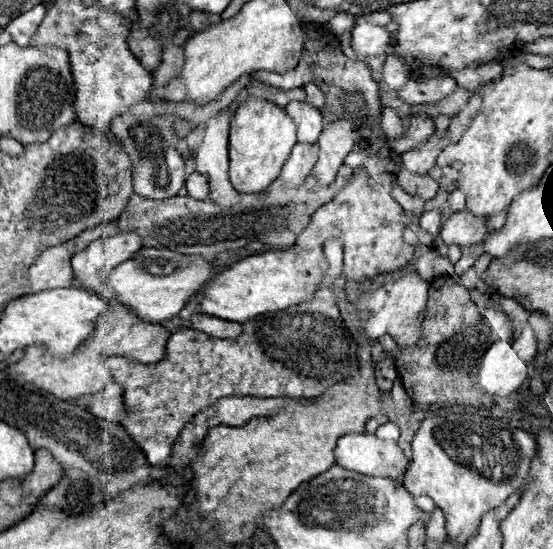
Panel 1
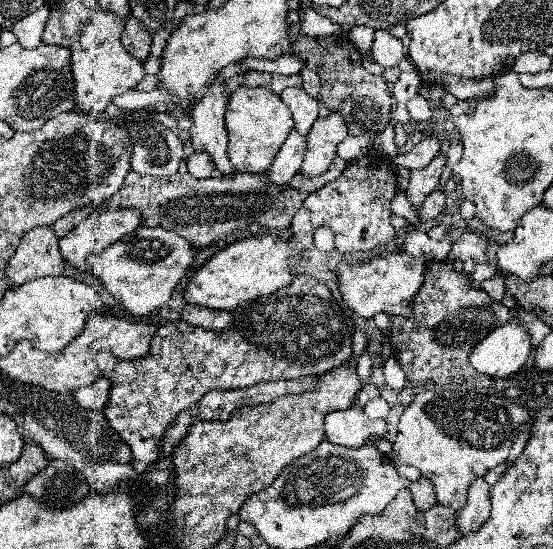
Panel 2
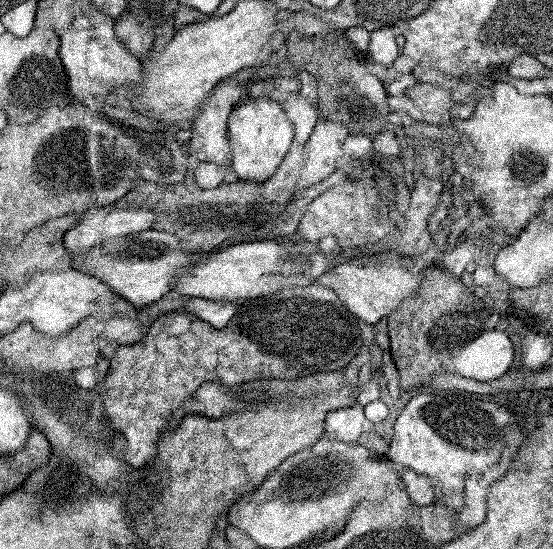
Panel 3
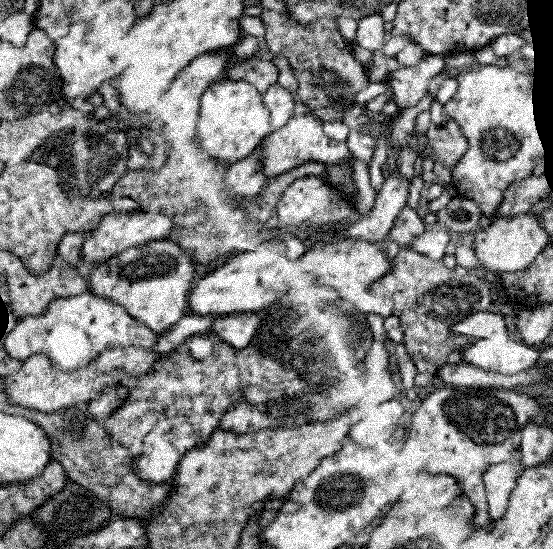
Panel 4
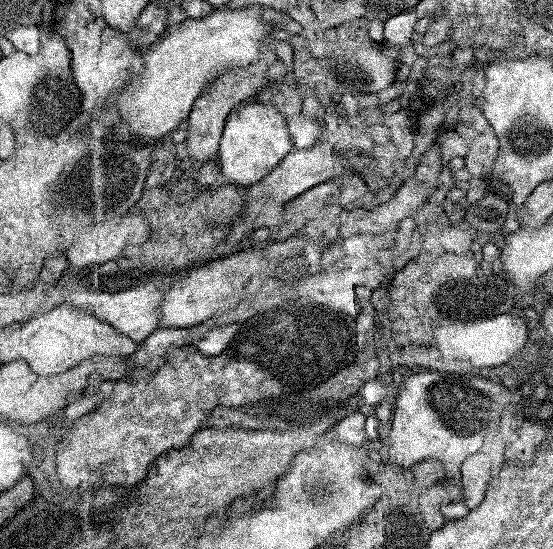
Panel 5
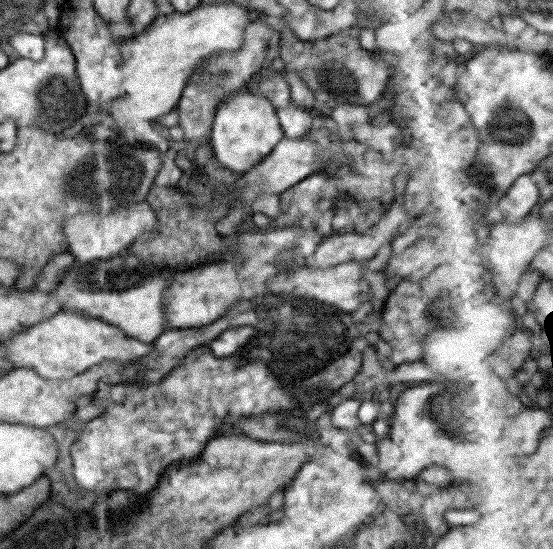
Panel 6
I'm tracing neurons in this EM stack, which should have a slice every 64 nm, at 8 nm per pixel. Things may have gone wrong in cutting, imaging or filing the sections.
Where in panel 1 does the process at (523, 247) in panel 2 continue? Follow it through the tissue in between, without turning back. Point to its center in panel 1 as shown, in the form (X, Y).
(538, 215)

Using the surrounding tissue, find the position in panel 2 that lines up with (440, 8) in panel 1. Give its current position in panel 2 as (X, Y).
(442, 25)

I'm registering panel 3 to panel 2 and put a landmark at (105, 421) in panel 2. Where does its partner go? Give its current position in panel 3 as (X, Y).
(105, 406)

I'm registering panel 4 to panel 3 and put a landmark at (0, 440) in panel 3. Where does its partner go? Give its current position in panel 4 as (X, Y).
(16, 467)

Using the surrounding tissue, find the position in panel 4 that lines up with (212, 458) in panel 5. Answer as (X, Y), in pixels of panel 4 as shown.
(233, 462)

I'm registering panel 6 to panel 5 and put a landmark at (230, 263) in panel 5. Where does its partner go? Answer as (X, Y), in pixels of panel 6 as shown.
(230, 242)

